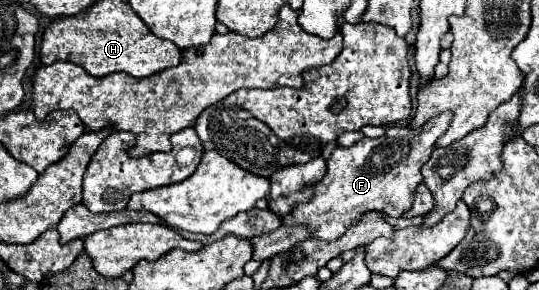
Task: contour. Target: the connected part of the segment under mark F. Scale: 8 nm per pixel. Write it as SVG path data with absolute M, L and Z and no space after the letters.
M441 113L441 115L433 117L433 119L429 119L423 125L421 135L413 135L413 131L407 125L391 125L383 137L363 139L363 141L351 145L351 147L337 147L331 153L329 161L327 161L325 177L321 181L317 181L315 185L311 185L313 197L307 203L295 205L291 213L281 217L281 223L287 225L287 227L307 227L309 229L309 237L313 237L317 241L333 243L345 233L345 229L349 227L351 219L357 213L381 211L381 213L385 213L389 217L401 217L403 213L409 211L409 205L413 205L415 189L423 181L421 167L423 167L425 161L429 161L435 141L447 131L449 119L451 119L451 113Z

